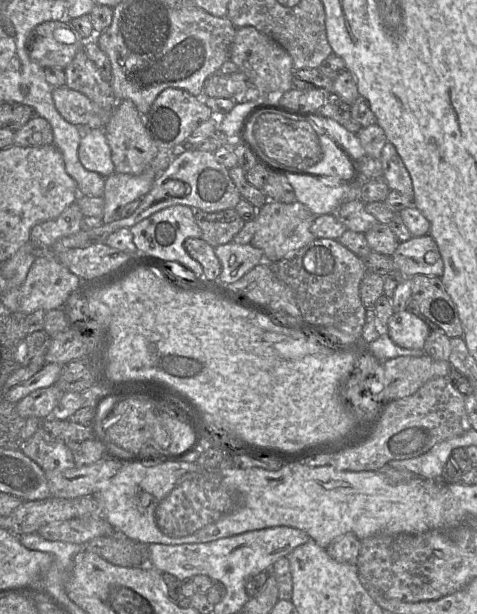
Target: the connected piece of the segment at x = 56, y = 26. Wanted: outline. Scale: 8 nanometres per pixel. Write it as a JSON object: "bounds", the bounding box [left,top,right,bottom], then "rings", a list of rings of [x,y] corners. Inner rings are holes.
{"bounds":[26,21,86,70],"rings":[[[47,21],[30,32],[26,48],[30,59],[42,68],[64,70],[86,41],[70,22]]]}

